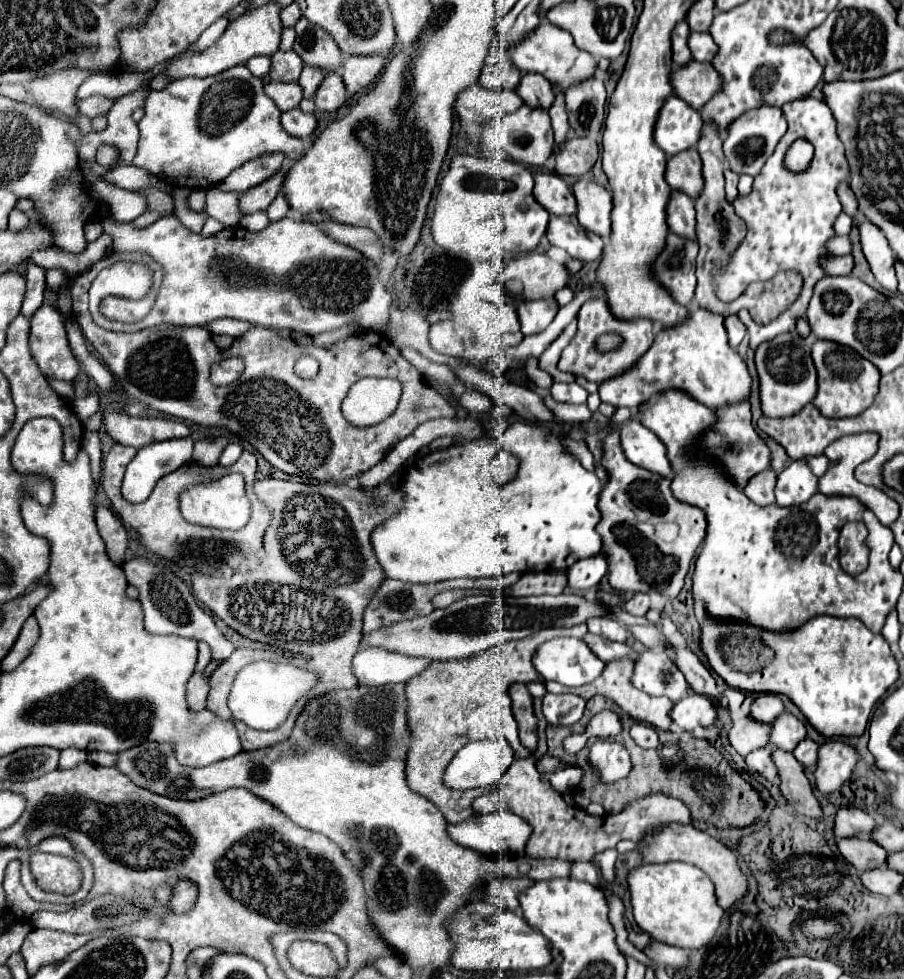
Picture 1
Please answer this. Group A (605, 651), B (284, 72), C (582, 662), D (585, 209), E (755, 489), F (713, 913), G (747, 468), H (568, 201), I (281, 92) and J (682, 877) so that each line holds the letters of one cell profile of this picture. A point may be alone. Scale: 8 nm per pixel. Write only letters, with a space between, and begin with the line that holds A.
A
B
C
D
E
F J
G
H
I

